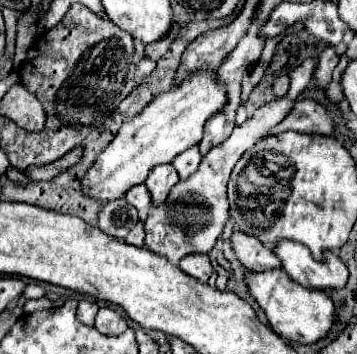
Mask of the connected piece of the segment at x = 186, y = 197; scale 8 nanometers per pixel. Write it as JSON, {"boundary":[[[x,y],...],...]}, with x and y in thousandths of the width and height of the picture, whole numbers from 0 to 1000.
{"boundary":[[[854,169],[838,192],[815,198],[815,249],[810,266],[793,277],[776,277],[731,305],[714,311],[714,322],[675,356],[658,356],[653,379],[613,412],[591,418],[591,429],[580,429],[552,475],[552,486],[541,486],[541,497],[529,497],[524,508],[501,508],[468,565],[445,582],[423,582],[412,621],[406,621],[406,701],[468,729],[479,746],[501,746],[501,734],[524,718],[541,712],[591,712],[591,701],[602,695],[608,672],[619,667],[619,650],[636,627],[636,599],[641,599],[641,571],[636,571],[636,514],[641,514],[641,492],[653,480],[653,469],[664,463],[664,452],[703,418],[714,412],[731,390],[742,390],[754,379],[754,367],[782,350],[804,316],[821,305],[826,277],[849,260],[849,249],[871,232],[877,220],[877,198],[882,198],[888,169]]]}

